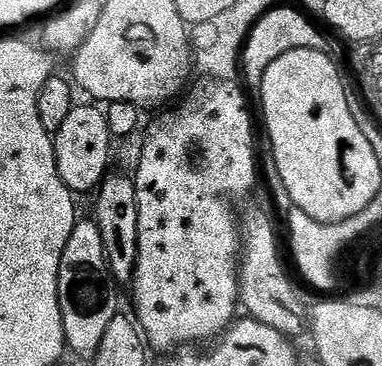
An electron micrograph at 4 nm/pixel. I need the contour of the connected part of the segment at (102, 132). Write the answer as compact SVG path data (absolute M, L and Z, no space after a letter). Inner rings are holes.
M83 105L74 107L69 113L69 117L65 117L61 129L54 132L53 135L57 173L72 193L94 192L102 180L106 178L111 167L109 165L113 136L109 129L107 112L102 106L91 106L95 107L83 107Z

